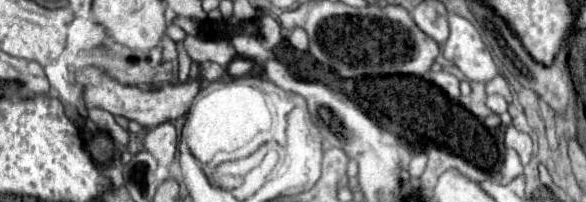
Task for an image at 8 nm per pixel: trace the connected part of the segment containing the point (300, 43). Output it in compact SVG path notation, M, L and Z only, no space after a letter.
M301 27L293 29L289 35L289 43L299 51L307 51L307 33Z

